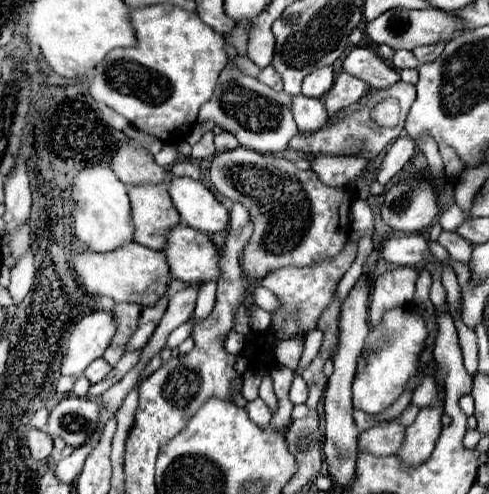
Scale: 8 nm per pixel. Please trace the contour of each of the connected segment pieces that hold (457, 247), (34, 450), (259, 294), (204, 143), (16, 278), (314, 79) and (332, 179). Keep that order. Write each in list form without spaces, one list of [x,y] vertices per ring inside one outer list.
[[[443,231],[437,239],[439,245],[443,245],[449,253],[449,257],[453,261],[459,261],[459,263],[467,263],[469,257],[471,257],[471,251],[473,251],[473,245],[469,241],[465,241],[463,237],[457,237],[457,233],[447,233]]]
[[[33,429],[33,431],[27,433],[25,443],[27,443],[27,447],[29,447],[29,451],[31,451],[31,457],[33,457],[35,461],[41,461],[41,459],[49,457],[51,451],[53,451],[53,439],[51,439],[47,433],[37,431],[37,429]]]
[[[258,284],[252,291],[253,301],[255,305],[259,305],[261,309],[269,311],[269,313],[275,313],[279,309],[279,299],[277,295],[273,295],[271,291]]]
[[[207,131],[203,133],[203,137],[193,145],[193,157],[213,157],[215,155],[215,147],[213,147],[213,133]]]
[[[29,249],[19,259],[19,263],[13,267],[13,271],[11,271],[9,295],[11,295],[11,299],[13,299],[15,305],[19,305],[27,297],[27,293],[31,291],[33,279],[35,279],[35,263],[33,263],[33,251]]]
[[[321,67],[303,79],[301,93],[305,97],[321,97],[327,93],[331,85],[333,85],[333,67]]]
[[[313,155],[313,171],[329,187],[347,187],[367,165],[361,157],[333,157],[333,155]]]

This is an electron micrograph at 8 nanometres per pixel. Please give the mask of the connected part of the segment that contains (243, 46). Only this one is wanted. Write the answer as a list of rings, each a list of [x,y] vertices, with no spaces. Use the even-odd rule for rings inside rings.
[[[235,26],[229,32],[229,39],[227,39],[227,41],[239,50],[239,56],[246,56],[248,36],[243,28],[240,26]]]

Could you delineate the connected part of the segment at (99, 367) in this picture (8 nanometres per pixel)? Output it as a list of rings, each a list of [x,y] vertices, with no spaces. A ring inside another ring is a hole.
[[[97,359],[97,361],[93,361],[93,363],[87,367],[85,377],[87,377],[91,383],[99,383],[99,381],[103,381],[103,379],[107,377],[109,371],[111,371],[111,365],[105,363],[103,359]]]

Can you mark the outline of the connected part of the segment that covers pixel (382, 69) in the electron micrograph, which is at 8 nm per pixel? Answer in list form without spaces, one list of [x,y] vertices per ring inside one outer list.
[[[369,47],[351,49],[343,61],[343,69],[375,89],[385,89],[399,81],[399,71],[383,63],[383,59]]]

